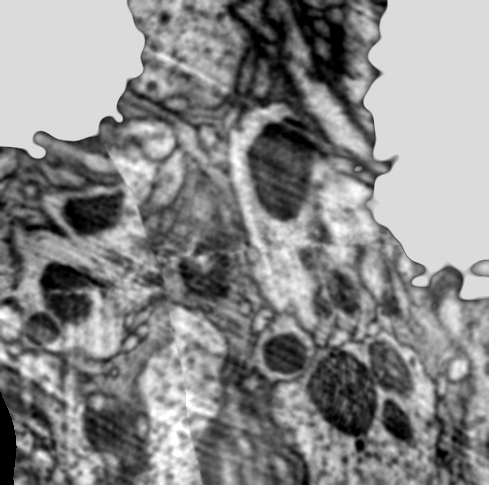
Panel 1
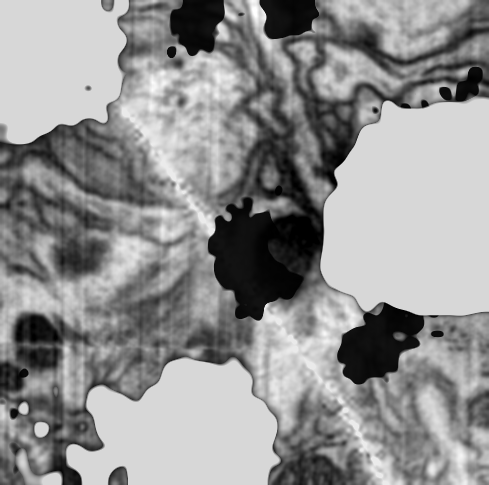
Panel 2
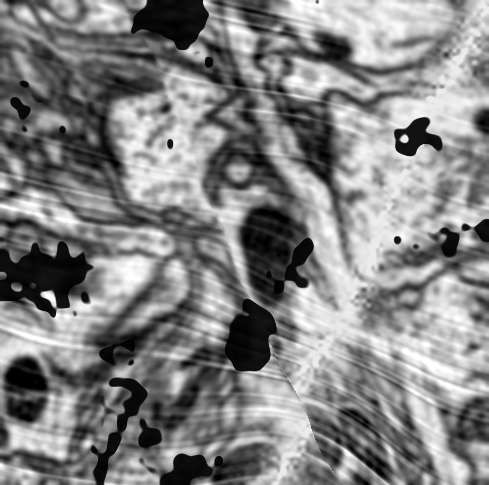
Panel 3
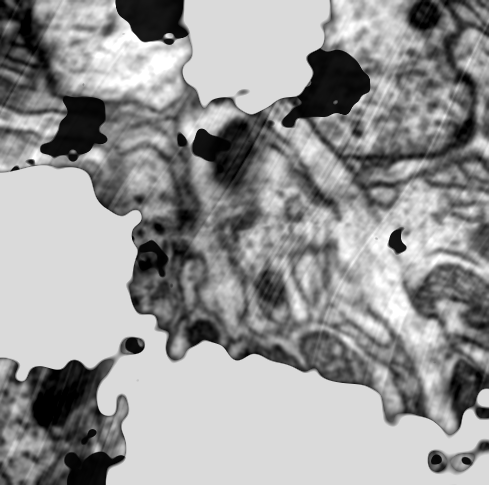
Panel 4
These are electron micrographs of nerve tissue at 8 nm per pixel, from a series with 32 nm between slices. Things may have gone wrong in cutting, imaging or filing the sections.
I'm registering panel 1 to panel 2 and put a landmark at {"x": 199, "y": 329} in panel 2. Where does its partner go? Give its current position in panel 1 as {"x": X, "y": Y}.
{"x": 202, "y": 237}

